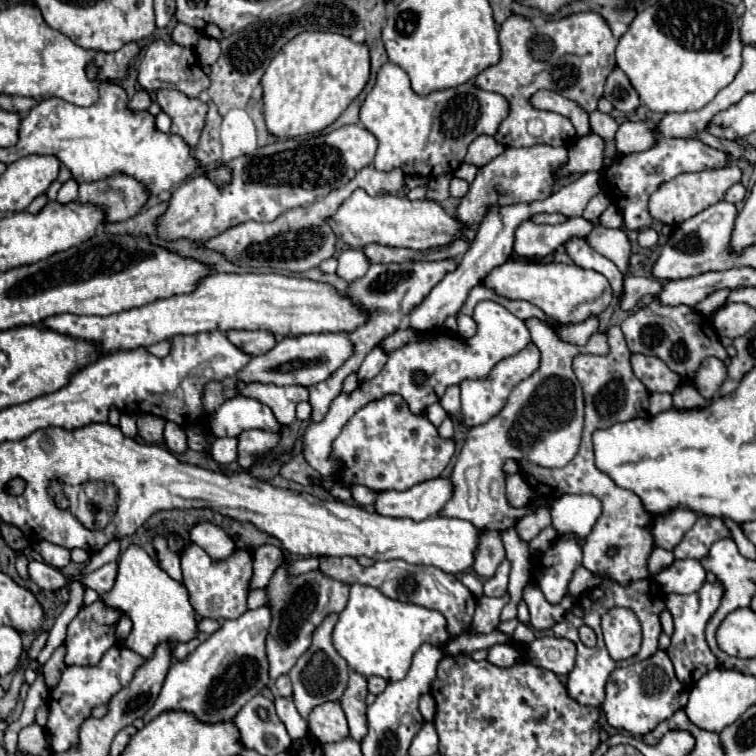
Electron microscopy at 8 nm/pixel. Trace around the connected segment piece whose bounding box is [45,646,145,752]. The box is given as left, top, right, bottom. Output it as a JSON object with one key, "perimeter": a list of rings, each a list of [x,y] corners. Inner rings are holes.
{"perimeter":[[[113,646],[95,666],[67,666],[63,670],[61,682],[49,696],[49,720],[45,726],[45,736],[51,744],[51,750],[65,752],[69,746],[73,746],[77,742],[77,728],[85,718],[91,716],[91,708],[107,704],[113,694],[117,694],[121,688],[129,684],[129,680],[141,664],[145,664],[143,656],[135,654],[129,648],[121,650]]]}

